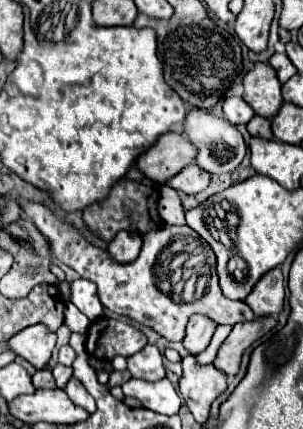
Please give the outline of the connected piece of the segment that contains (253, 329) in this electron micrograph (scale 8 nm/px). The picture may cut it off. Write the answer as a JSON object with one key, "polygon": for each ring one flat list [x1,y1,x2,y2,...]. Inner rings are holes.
{"polygon":[[263,317,263,319,257,319,257,321,237,323,233,327,233,331,229,333,229,337,219,347,219,353,217,353,217,359,213,361,213,365,219,371,223,371,227,377,237,375,243,351,249,345,253,345,259,337,263,337,265,333,269,333,275,327,275,323,277,321,273,317]]}

